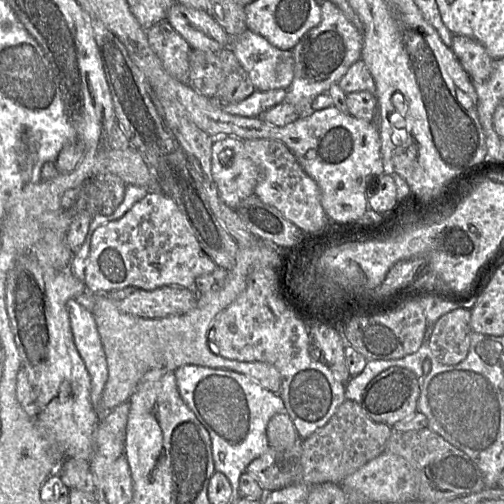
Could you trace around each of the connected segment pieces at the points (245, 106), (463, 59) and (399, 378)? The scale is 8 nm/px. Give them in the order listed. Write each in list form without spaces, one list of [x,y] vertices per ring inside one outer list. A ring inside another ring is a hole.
[[[286,89],[255,90],[249,97],[238,103],[219,104],[219,106],[228,114],[254,118],[267,109],[282,103],[285,95]]]
[[[453,35],[450,49],[473,82],[489,79],[494,60],[478,41],[462,35]]]
[[[391,367],[370,381],[361,406],[370,419],[392,427],[418,412],[419,396],[420,379],[406,368]]]

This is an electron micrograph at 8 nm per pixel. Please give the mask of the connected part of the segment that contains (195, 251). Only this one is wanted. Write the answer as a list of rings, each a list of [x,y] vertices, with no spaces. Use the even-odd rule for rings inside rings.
[[[149,192],[123,217],[94,231],[84,284],[94,294],[127,287],[146,290],[162,286],[192,288],[199,276],[217,267],[201,248],[174,200],[162,192]]]

